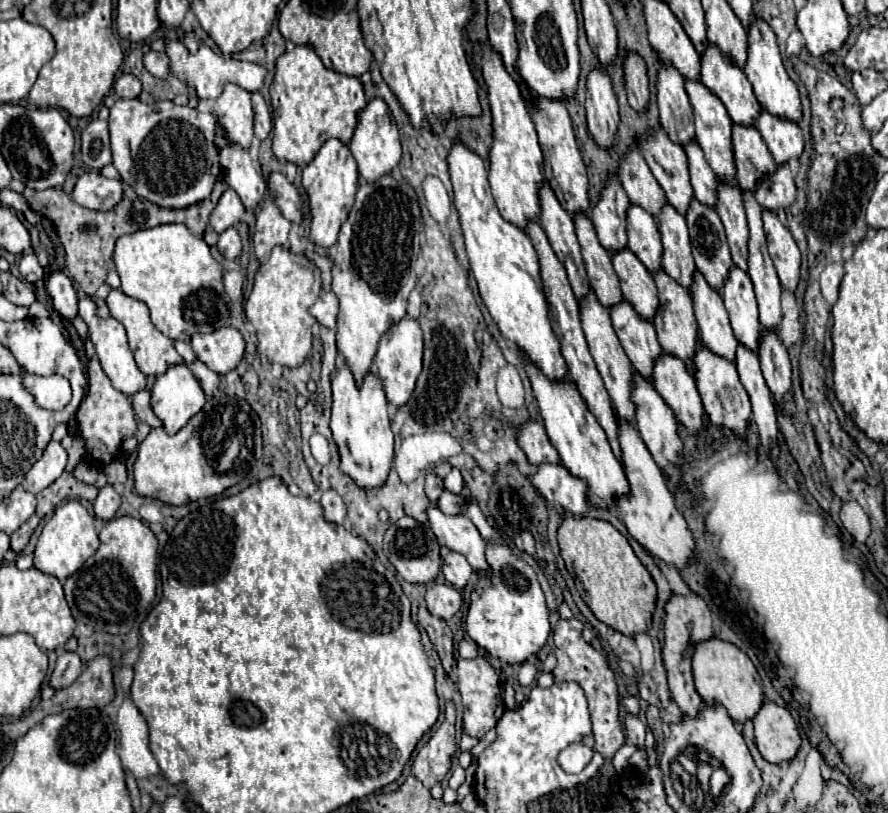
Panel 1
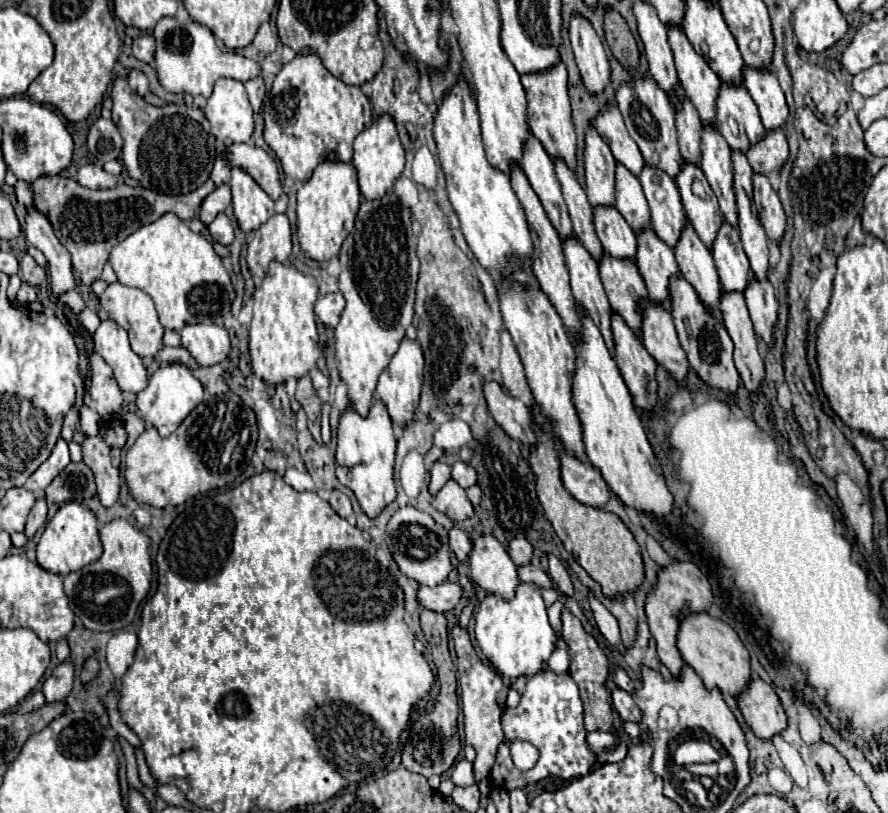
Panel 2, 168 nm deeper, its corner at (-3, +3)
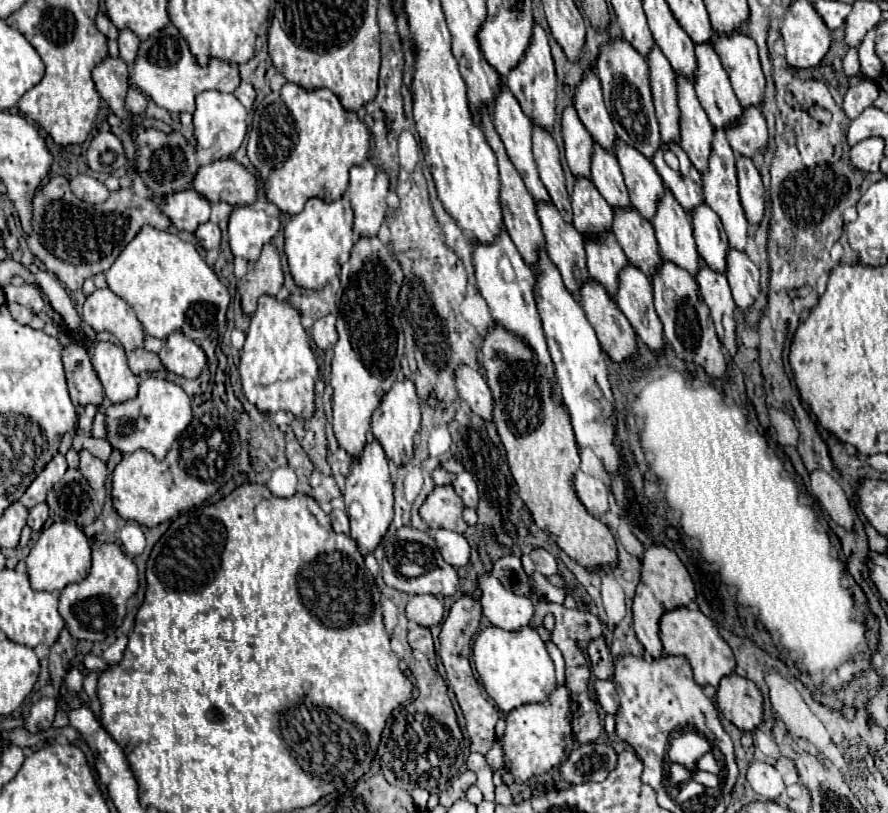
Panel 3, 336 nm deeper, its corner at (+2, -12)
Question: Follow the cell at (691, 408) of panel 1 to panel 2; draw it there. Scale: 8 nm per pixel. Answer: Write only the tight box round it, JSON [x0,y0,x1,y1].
[641,300,689,382]

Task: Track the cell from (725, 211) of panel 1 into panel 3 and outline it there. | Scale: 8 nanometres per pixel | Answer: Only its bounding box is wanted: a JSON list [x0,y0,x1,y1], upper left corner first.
[676,75,714,173]

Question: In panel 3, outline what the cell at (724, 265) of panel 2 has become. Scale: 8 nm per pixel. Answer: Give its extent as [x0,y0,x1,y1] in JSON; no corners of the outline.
[692,205,730,273]

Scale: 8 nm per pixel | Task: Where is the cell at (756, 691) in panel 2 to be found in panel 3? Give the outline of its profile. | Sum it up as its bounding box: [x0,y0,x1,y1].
[716,673,764,731]

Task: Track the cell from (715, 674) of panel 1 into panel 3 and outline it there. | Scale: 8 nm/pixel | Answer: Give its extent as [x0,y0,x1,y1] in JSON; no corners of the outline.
[660,607,736,687]

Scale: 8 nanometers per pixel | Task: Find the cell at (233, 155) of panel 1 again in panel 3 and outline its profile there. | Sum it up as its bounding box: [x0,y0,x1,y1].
[228,205,280,261]

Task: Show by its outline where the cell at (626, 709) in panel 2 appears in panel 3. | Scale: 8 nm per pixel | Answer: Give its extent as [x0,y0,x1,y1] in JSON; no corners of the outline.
[594,681,620,715]

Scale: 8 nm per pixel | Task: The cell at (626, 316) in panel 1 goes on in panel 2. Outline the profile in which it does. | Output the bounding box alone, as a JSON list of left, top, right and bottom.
[599,252,647,334]

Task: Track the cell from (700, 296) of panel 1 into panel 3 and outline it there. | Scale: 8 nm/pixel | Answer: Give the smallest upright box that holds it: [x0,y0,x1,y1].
[652,189,700,277]

